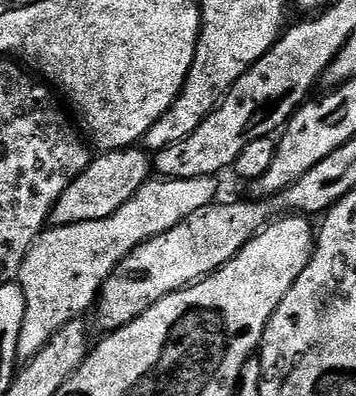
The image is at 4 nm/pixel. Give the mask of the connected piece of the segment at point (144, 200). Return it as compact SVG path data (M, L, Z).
M217 176L213 177L193 177L192 179L151 179L120 207L108 219L92 219L88 223L76 223L75 225L55 225L47 228L38 236L36 242L28 251L24 263L20 267L16 278L17 284L21 285L26 300L26 310L24 311L24 323L20 331L18 340L18 361L25 363L30 361L52 339L60 327L69 321L77 321L82 313L91 312L92 306L98 300L98 292L102 290L102 285L108 279L108 275L114 272L115 267L125 259L136 247L140 247L148 239L156 235L164 235L164 231L172 231L184 219L188 219L200 207L208 207L219 200Z

